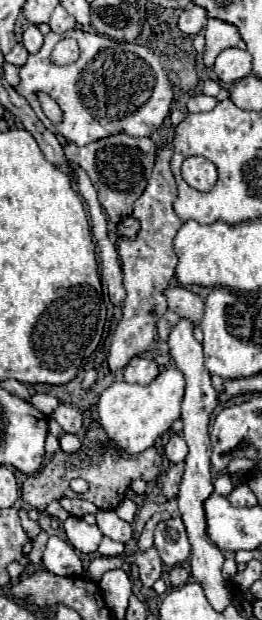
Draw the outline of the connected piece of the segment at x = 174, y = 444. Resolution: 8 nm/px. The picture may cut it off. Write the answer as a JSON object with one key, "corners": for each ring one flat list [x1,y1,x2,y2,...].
{"corners":[[178,434,170,436,168,444,164,446,164,454,168,456,170,462,182,462,186,458,186,454,188,454,188,446,186,446,184,438,178,436]]}

